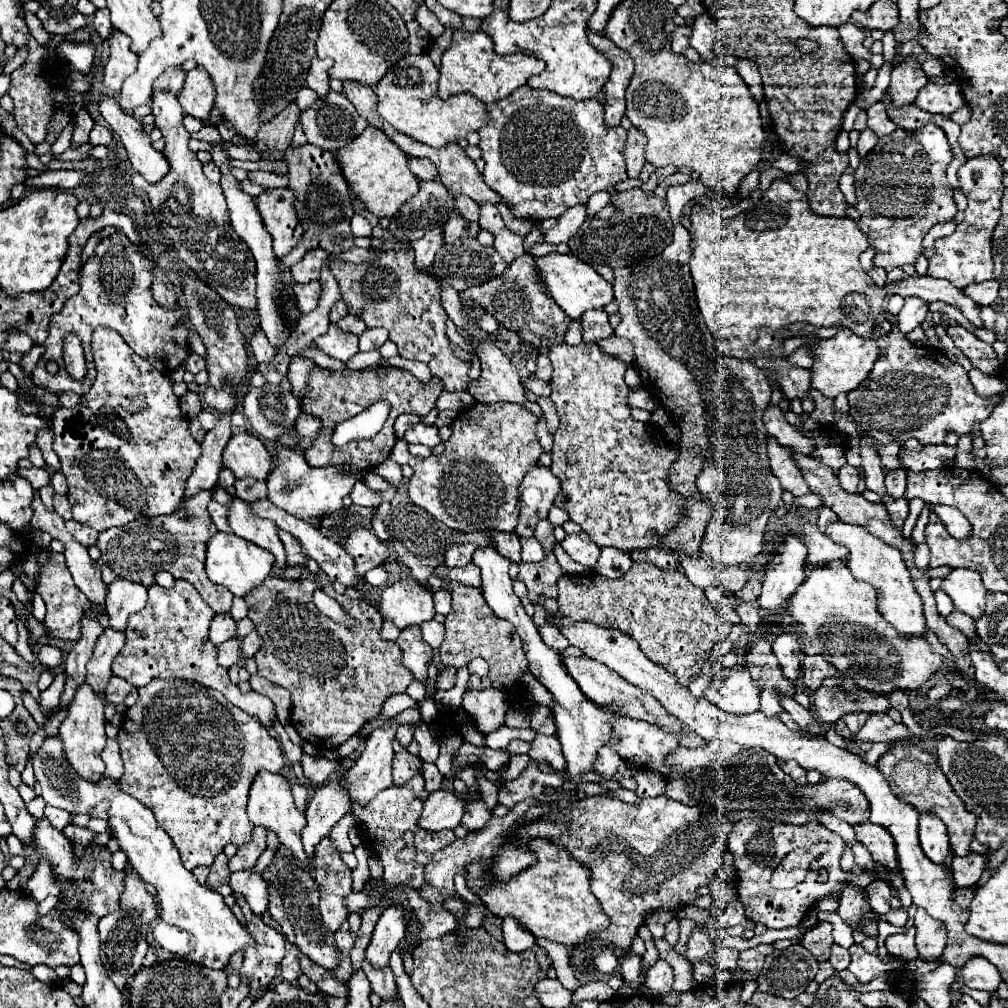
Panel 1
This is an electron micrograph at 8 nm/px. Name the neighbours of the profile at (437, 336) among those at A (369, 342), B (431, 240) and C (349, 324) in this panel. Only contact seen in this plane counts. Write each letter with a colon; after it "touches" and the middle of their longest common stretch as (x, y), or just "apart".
A: touches (380, 327)
B: touches (413, 261)
C: touches (358, 317)

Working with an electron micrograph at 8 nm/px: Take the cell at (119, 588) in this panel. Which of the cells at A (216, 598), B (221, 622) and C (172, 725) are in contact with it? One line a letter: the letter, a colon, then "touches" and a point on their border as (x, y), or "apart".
A: touches (133, 581)
B: apart
C: apart

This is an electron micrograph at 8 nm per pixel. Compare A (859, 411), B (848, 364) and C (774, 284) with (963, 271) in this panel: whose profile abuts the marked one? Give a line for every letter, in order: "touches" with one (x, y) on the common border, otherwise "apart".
A: apart
B: apart
C: touches (945, 280)

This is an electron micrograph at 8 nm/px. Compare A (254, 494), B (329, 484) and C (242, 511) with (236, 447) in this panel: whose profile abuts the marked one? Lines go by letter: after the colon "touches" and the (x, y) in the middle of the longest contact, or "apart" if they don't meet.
A: touches (251, 477)
B: touches (271, 469)
C: apart

